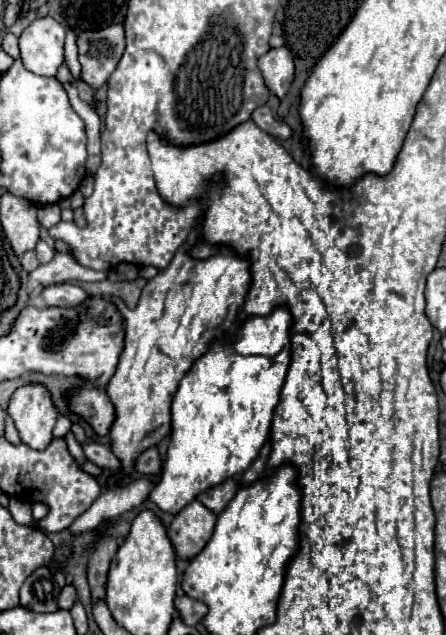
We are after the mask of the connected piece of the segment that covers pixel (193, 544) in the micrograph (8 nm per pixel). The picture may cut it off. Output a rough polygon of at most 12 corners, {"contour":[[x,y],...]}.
{"contour":[[186,505],[168,535],[180,559],[192,559],[212,537],[216,515]]}

